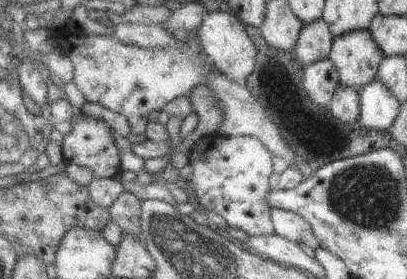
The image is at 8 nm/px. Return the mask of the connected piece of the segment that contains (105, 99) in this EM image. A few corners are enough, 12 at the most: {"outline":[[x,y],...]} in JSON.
{"outline":[[72,20],[56,47],[88,103],[147,137],[148,114],[219,71],[198,28],[179,48],[85,34]]}

